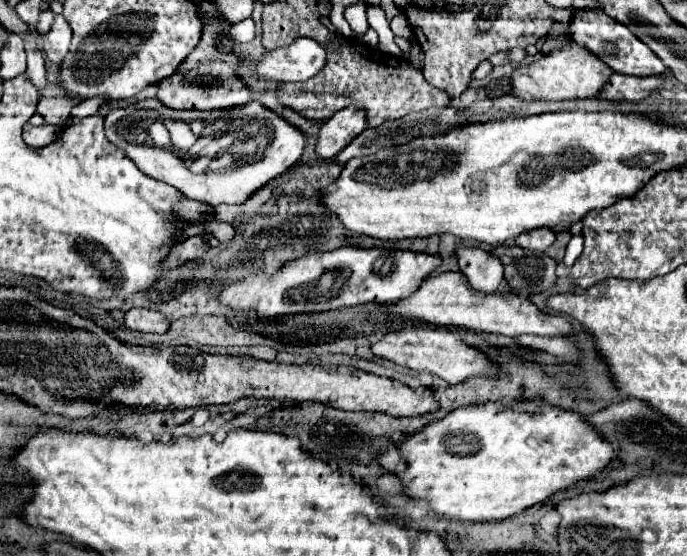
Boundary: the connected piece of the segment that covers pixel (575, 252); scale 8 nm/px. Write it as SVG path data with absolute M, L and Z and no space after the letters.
M581 235L572 236L564 256L563 263L572 266L577 258L581 255L584 248L584 239Z

